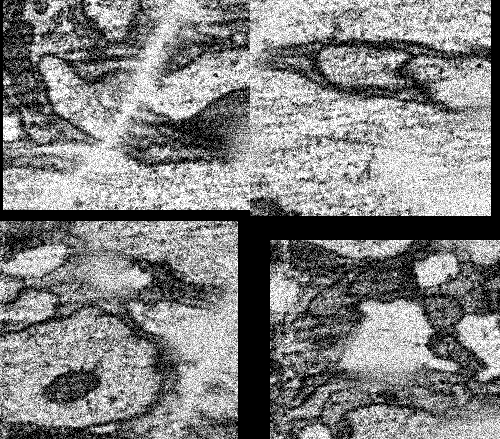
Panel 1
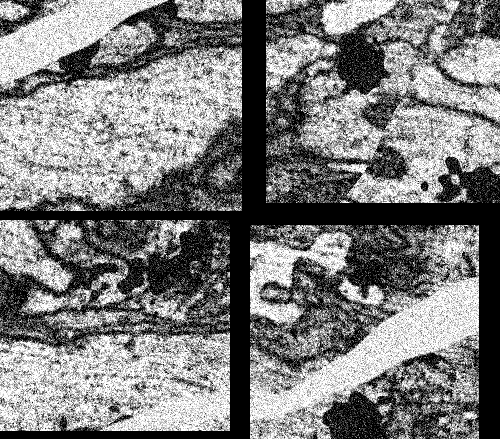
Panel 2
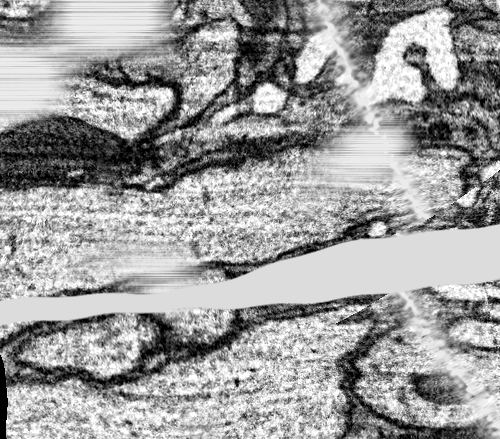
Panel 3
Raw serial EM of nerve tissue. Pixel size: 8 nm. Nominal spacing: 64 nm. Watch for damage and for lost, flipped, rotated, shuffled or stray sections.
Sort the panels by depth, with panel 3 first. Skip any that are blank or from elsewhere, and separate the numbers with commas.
3, 1, 2

